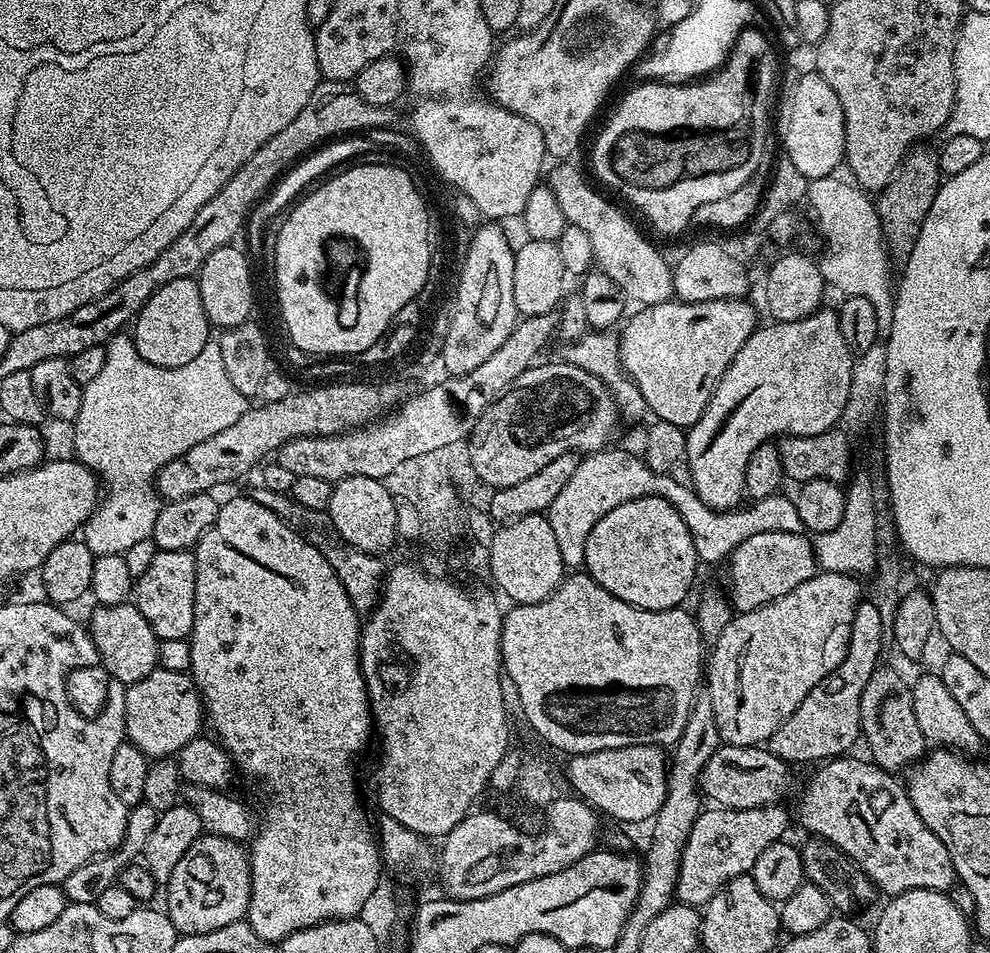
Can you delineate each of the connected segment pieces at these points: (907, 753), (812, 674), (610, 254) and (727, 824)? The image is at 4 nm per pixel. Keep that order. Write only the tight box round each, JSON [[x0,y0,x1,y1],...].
[[860,667,926,774],[706,570,862,748],[546,162,673,306],[679,804,788,906]]

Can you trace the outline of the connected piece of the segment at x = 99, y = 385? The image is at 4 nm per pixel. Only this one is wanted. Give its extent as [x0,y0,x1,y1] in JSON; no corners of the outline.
[72,334,250,557]

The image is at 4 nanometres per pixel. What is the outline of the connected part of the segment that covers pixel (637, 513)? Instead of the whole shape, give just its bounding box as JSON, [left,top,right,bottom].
[582,496,696,610]

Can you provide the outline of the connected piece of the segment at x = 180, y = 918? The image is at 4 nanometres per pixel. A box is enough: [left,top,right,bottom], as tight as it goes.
[166,834,252,936]

